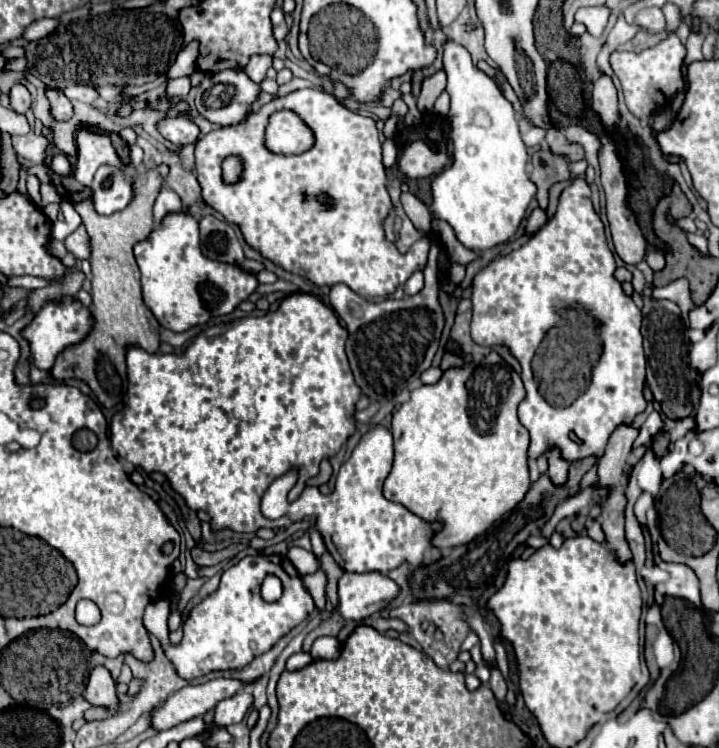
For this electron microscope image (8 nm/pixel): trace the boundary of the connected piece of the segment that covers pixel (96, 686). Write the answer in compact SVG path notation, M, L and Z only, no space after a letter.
M95 666L91 670L85 698L95 706L107 706L111 710L115 710L119 706L115 682L111 678L111 672L105 666Z

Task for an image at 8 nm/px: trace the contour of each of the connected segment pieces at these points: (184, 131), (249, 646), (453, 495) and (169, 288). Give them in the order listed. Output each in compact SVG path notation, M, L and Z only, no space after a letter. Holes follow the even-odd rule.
M179 102L179 104L177 104L175 108L171 108L171 110L165 114L165 118L157 124L159 132L161 132L167 140L171 140L173 144L193 144L195 138L197 138L197 134L199 134L199 128L197 128L193 122L189 122L189 120L183 118L185 112L187 112L187 106L185 106L183 102Z
M245 556L239 564L223 572L219 588L205 598L199 606L191 610L185 620L183 642L171 646L167 642L167 602L157 600L147 606L143 624L149 634L155 634L173 662L177 674L185 680L193 680L217 670L241 670L255 656L267 652L281 636L285 636L293 626L303 622L315 604L305 590L299 572L289 558L271 556ZM275 560L275 562L271 562ZM275 574L283 584L283 596L277 602L265 602L261 598L261 582L265 576Z
M493 352L493 358L489 358L489 366L493 366L493 374L473 374L472 366L447 370L437 384L419 386L417 390L413 390L409 402L405 402L393 414L391 432L395 438L395 462L391 474L385 480L383 494L387 500L403 504L421 520L443 524L441 532L433 534L431 538L431 544L435 548L453 548L471 542L473 538L489 530L489 526L493 526L497 518L515 508L525 498L531 486L527 468L529 432L517 418L517 406L525 396L521 378L507 362L499 358L497 352ZM493 398L501 398L501 406L497 406L497 422L493 422L493 430L489 430L489 420L493 420Z
M185 212L169 214L133 252L141 270L143 300L159 324L173 332L185 332L197 324L205 324L213 316L233 312L257 288L255 274L239 266L207 260L201 254L197 220Z

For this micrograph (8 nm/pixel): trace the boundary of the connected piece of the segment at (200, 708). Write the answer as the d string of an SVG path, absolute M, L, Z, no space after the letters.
M231 678L211 680L201 686L185 686L173 692L157 710L153 710L151 728L161 732L195 716L203 716L205 712L213 710L217 702L231 698L241 688L245 688L245 684Z

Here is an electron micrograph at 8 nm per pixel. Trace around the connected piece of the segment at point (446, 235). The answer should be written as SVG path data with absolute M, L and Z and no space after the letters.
M435 220L435 222L433 222L433 228L439 232L441 242L443 242L443 246L445 246L451 262L457 262L457 264L463 264L463 266L465 266L465 264L477 260L477 254L475 254L473 250L467 250L467 248L455 238L455 234L453 234L453 230L451 230L451 226L449 226L447 222Z

